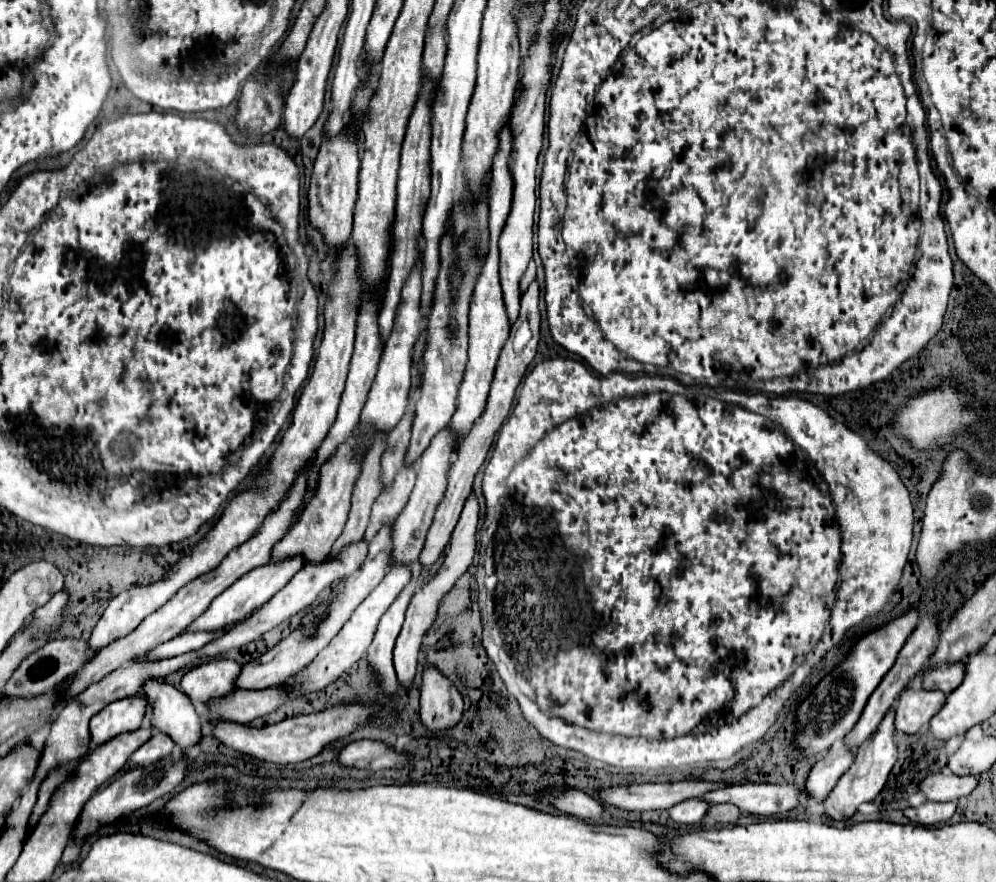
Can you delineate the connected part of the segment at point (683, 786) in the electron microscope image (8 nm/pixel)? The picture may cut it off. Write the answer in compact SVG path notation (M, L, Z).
M682 780L668 784L634 784L634 786L614 786L602 790L600 796L612 804L626 810L668 810L690 798L700 798L710 790L720 786L730 786L728 782L706 782L706 780Z

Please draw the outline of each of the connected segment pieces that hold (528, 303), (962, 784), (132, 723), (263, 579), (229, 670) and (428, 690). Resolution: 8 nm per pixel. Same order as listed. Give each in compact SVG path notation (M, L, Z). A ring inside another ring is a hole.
M530 282L528 290L522 296L522 308L516 324L528 322L530 330L540 330L540 310L538 310L538 298L540 298L540 286L538 282Z
M938 772L928 776L920 790L928 796L928 800L934 802L946 802L946 800L958 800L962 796L968 796L980 782L980 776L956 776L952 772Z
M138 694L108 704L90 720L92 744L100 746L100 744L116 738L118 734L138 730L142 718L144 718L144 712L146 712L146 700Z
M290 556L290 558L282 558L282 560L276 560L276 562L268 562L268 564L262 564L262 566L256 566L254 570L246 572L246 576L238 578L230 588L226 588L220 596L216 596L212 600L212 604L208 606L208 610L192 622L192 626L186 630L186 632L198 632L198 630L206 630L206 632L220 632L224 626L232 624L232 622L238 622L242 620L246 614L250 614L252 610L260 608L262 604L266 604L278 590L282 590L290 578L302 570L304 566L304 556Z
M208 660L188 670L182 676L180 686L190 700L200 700L206 704L210 698L228 696L230 692L234 692L234 680L238 672L240 664L236 660Z
M426 666L422 674L422 696L420 696L420 720L428 730L444 730L452 728L462 718L462 696L456 686L442 676L442 672L434 666Z

